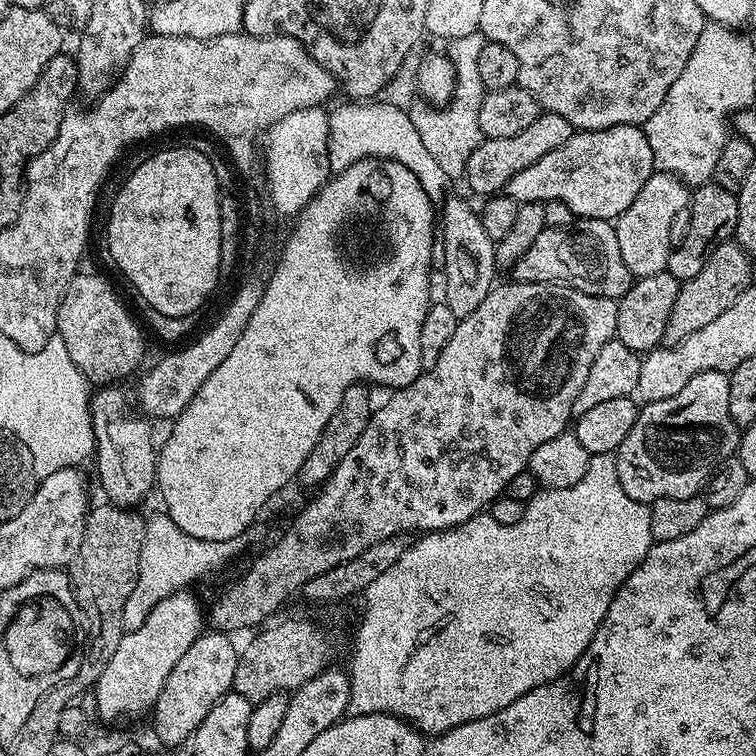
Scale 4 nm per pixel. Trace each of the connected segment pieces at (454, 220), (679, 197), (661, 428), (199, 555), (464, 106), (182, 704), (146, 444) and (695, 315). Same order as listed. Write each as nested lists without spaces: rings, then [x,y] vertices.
[[[447,197],[442,212],[442,250],[444,252],[444,296],[442,302],[458,319],[464,319],[478,308],[479,303],[493,288],[496,263],[495,241],[481,222],[479,213],[464,199]]]
[[[653,171],[646,186],[638,190],[634,202],[630,202],[630,206],[626,206],[626,210],[614,221],[618,250],[622,250],[622,262],[626,262],[626,270],[630,270],[633,278],[658,274],[667,269],[670,254],[674,254],[676,245],[688,229],[691,209],[689,185],[668,172]]]
[[[703,372],[702,374],[694,374],[694,378],[690,378],[690,382],[686,382],[686,386],[682,386],[682,390],[678,390],[678,394],[673,394],[671,398],[662,398],[662,402],[644,404],[637,411],[634,426],[630,426],[630,434],[626,434],[622,446],[617,448],[614,453],[616,465],[618,466],[618,482],[622,482],[622,490],[626,490],[626,494],[630,494],[630,498],[649,506],[658,498],[690,498],[695,496],[703,489],[709,476],[723,465],[725,459],[731,457],[739,449],[740,433],[741,429],[734,422],[734,418],[730,418],[729,373]]]
[[[167,514],[159,515],[152,517],[149,515],[144,525],[138,582],[134,582],[134,590],[130,598],[126,598],[124,611],[124,627],[128,630],[142,626],[142,622],[146,622],[150,610],[154,610],[158,602],[162,602],[164,598],[175,592],[191,589],[195,580],[200,580],[203,576],[226,567],[244,548],[243,539],[206,542],[202,538],[190,538],[190,534],[174,526],[174,522]]]
[[[479,31],[449,41],[446,55],[455,68],[455,90],[450,101],[442,107],[419,102],[420,104],[409,105],[408,108],[425,147],[452,180],[463,177],[466,162],[484,139],[478,121],[479,109],[485,94],[482,78],[479,77],[478,53],[485,42]]]
[[[205,630],[199,638],[182,654],[174,670],[170,670],[170,678],[166,678],[166,686],[162,686],[162,694],[158,694],[150,719],[156,736],[164,746],[184,746],[191,741],[192,735],[202,726],[202,718],[214,710],[216,703],[225,694],[233,691],[234,670],[238,670],[238,644],[227,632]]]
[[[100,386],[92,392],[92,425],[96,439],[96,476],[100,479],[100,488],[104,491],[103,499],[117,508],[135,509],[148,496],[148,491],[156,488],[157,449],[152,448],[152,428],[143,415],[138,414],[133,401],[120,386]]]
[[[735,239],[724,240],[712,249],[711,254],[706,258],[706,266],[694,274],[694,278],[683,281],[678,290],[678,302],[674,302],[674,310],[670,310],[670,322],[666,322],[666,332],[662,334],[662,345],[666,348],[678,346],[690,334],[702,330],[702,326],[714,322],[744,292],[749,284],[753,283],[752,276],[753,257],[745,252],[741,244]]]

